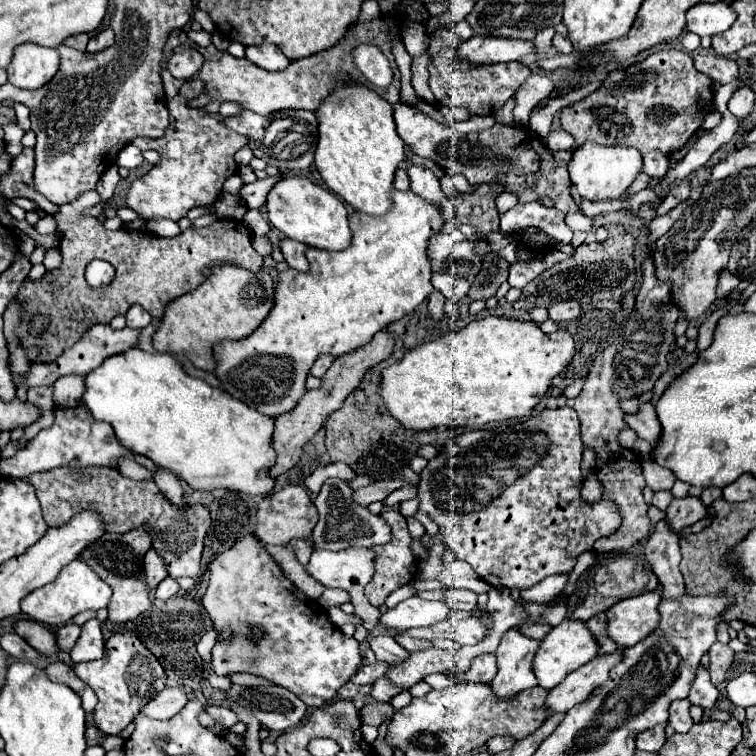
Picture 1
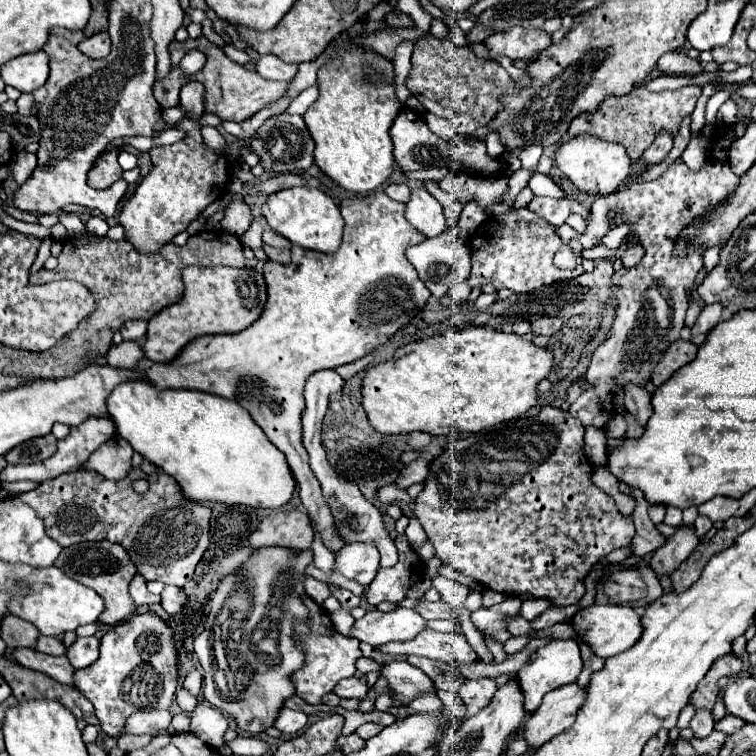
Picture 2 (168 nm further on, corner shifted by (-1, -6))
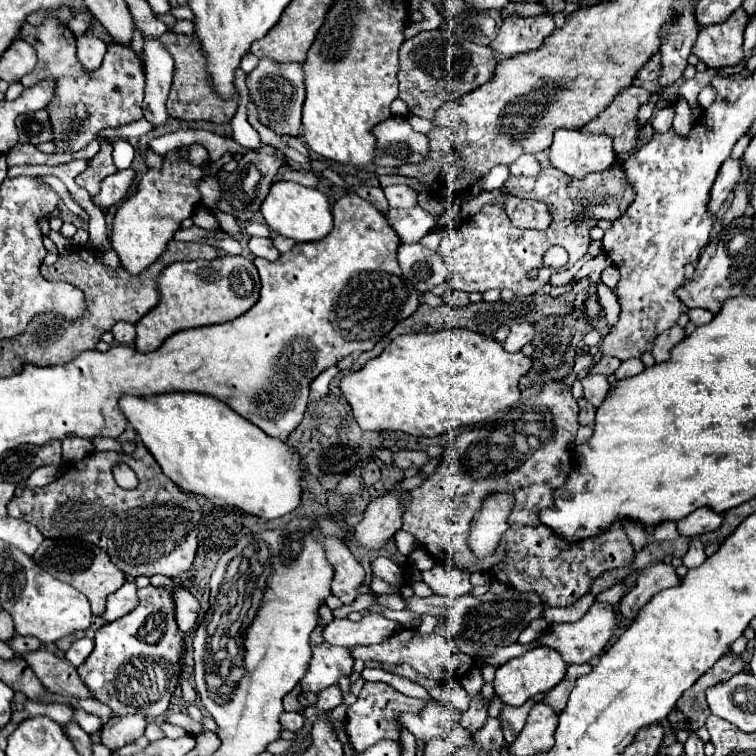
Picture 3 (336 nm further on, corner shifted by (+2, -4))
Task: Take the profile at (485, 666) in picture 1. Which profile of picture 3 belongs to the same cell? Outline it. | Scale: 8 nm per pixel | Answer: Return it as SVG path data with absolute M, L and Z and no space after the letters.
M481 693L469 699L469 709L461 713L461 725L467 731L477 731L487 721L487 699Z

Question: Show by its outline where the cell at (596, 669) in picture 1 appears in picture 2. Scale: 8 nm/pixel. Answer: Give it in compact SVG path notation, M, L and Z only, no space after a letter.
M576 683L546 693L542 705L528 717L524 725L524 739L530 749L538 749L552 737L568 731L584 699L586 691L580 689Z

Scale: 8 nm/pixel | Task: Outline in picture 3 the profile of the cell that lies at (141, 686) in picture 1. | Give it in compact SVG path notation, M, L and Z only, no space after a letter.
M149 585L145 589L139 589L139 607L135 607L125 617L103 625L95 633L95 649L89 655L89 659L77 667L77 673L81 681L89 687L91 695L113 709L113 715L123 717L129 713L137 713L139 709L145 707L145 701L147 701L147 715L161 717L167 713L171 695L179 685L179 673L181 673L179 643L181 643L181 633L175 623L171 595L167 595L167 591L163 591L161 587Z

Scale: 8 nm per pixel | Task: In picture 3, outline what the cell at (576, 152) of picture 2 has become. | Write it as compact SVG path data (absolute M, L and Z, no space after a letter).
M567 129L555 131L549 159L553 167L577 179L585 179L589 173L601 173L617 165L617 153L609 135Z

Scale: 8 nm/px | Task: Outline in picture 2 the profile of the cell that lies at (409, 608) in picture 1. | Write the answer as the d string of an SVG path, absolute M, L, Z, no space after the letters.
M396 607L388 613L372 609L352 625L350 637L380 647L388 641L408 641L424 631L424 619L414 609Z

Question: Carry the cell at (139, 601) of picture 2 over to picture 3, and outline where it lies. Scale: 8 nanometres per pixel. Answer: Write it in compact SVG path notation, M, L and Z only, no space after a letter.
M127 581L125 585L121 585L115 593L109 595L107 599L107 609L103 613L105 621L115 621L123 615L127 615L129 611L133 611L139 605L139 597L137 597L137 585L133 581Z

